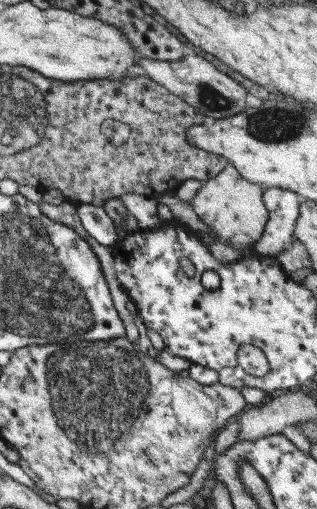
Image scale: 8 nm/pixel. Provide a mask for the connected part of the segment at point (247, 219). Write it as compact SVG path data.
M228 164L214 179L203 182L198 193L186 202L210 226L216 239L239 251L240 258L244 258L254 255L253 247L266 231L269 214L262 199L263 189L262 185L246 181L233 165Z

